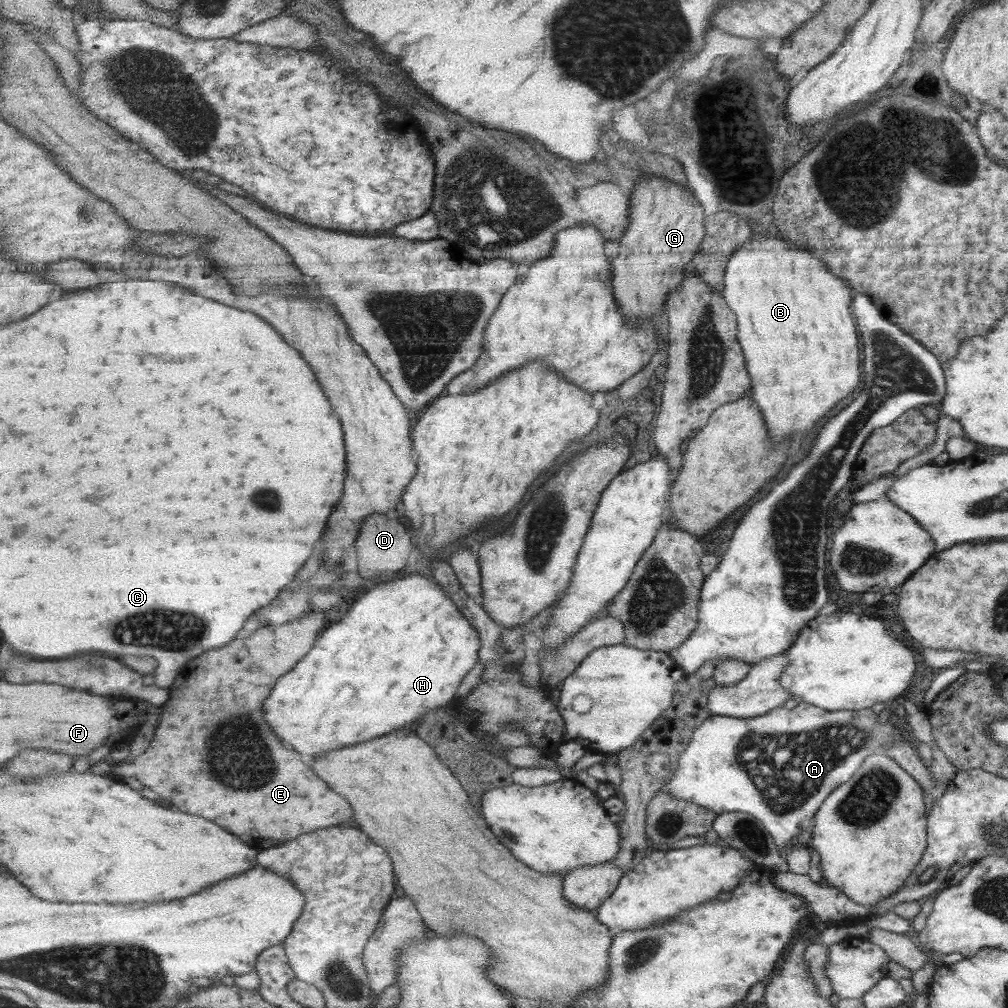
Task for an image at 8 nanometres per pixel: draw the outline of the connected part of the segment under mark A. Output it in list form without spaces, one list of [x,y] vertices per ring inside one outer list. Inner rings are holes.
[[[803,701],[797,703],[793,709],[779,706],[758,717],[733,718],[711,714],[696,728],[689,747],[679,759],[679,769],[669,781],[666,790],[676,799],[712,810],[716,816],[721,812],[745,812],[753,816],[765,827],[778,852],[785,855],[789,851],[791,838],[795,838],[801,830],[812,824],[813,814],[821,806],[823,798],[837,784],[847,782],[851,772],[859,768],[865,756],[881,752],[885,746],[891,746],[891,743],[901,742],[902,729],[901,725],[891,725],[887,722],[879,724],[877,716],[875,713],[871,714],[869,708],[828,711]],[[775,734],[789,734],[791,740],[775,740]],[[779,748],[791,752],[789,762],[779,762],[777,756],[773,758]]]

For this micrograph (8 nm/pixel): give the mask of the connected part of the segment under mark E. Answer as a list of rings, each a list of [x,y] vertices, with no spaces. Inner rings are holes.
[[[313,608],[301,618],[275,628],[259,628],[251,638],[205,652],[183,666],[177,684],[170,689],[173,692],[164,695],[167,698],[171,694],[171,700],[162,702],[165,712],[151,748],[135,758],[133,764],[115,766],[114,773],[121,778],[135,778],[161,798],[183,806],[179,810],[203,814],[203,818],[223,824],[223,828],[257,850],[281,846],[305,832],[351,820],[353,808],[349,802],[331,790],[301,760],[299,752],[285,748],[263,718],[263,700],[269,698],[277,680],[311,652],[325,624],[329,624],[322,609]],[[159,742],[163,742],[163,754]],[[253,782],[259,784],[253,786]],[[255,838],[261,842],[251,844]]]

